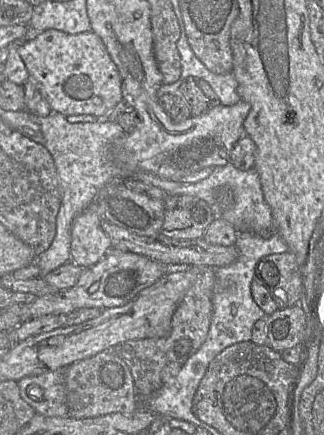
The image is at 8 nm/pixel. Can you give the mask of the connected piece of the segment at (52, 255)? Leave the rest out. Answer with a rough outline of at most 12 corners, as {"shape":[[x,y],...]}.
{"shape":[[52,110],[41,127],[61,186],[55,237],[35,261],[42,277],[70,261],[75,218],[123,173],[117,122],[70,123]]}

